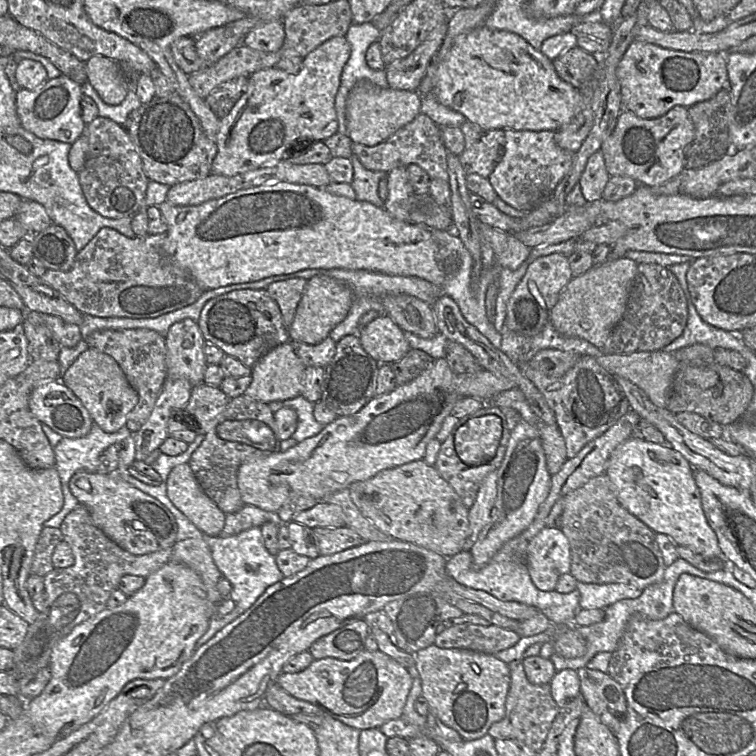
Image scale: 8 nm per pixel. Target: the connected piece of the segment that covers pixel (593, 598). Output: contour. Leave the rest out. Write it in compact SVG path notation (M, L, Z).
M577 582L576 590L579 592L579 606L581 609L593 609L606 607L622 599L637 598L643 592L622 583L593 584Z

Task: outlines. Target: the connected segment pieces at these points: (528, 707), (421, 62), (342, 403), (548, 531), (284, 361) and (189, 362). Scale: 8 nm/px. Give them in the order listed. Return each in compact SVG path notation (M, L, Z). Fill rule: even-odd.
M514 660L508 665L510 687L505 702L505 716L489 728L488 735L494 739L519 740L538 753L560 708L552 697L550 683L530 683L525 675L522 660Z
M448 19L438 24L407 57L386 65L389 87L398 90L418 90L428 67L444 42L447 31Z
M349 334L336 342L336 352L324 367L323 401L338 417L351 416L375 397L375 386L380 363L362 347L358 334Z
M545 527L528 543L526 564L533 584L541 591L554 591L559 577L569 573L570 544L557 527Z
M283 343L252 366L252 381L243 395L264 403L301 395L305 368L292 343Z
M185 319L173 324L165 343L167 377L186 379L193 386L204 383L208 365L204 355L206 341L197 322Z

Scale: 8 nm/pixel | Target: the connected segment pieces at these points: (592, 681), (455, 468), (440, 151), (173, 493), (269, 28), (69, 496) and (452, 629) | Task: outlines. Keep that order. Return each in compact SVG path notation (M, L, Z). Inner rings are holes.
M581 667L577 673L580 679L580 695L585 703L616 734L627 714L626 697L621 686L607 672Z
M487 405L484 408L481 408L477 410L476 412L459 419L458 422L453 427L453 429L451 430L448 437L446 438L446 440L441 443L441 448L438 453L436 462L434 464L434 468L438 471L440 476L453 488L453 490L460 497L462 503L465 505L466 508L469 509L474 504L478 490L482 482L484 481L484 479L491 472L497 471L499 467L501 466L506 450L507 450L508 441L510 439L510 436L511 436L511 431L507 427L507 422L506 422L506 418L503 413L503 410L500 407L497 407L495 405ZM490 414L498 416L501 419L501 423L503 427L502 437L501 437L496 455L492 459L492 461L486 465L470 467L466 465L465 463L463 463L457 456L455 452L455 447L454 447L454 436L456 434L456 431L460 427L465 425L469 420L481 417L481 416L485 416L485 415L490 415Z
M421 112L387 140L375 146L353 143L352 150L368 170L388 173L397 167L407 167L410 164L416 164L428 173L431 180L441 179L449 182L448 150L443 143L441 127L429 116Z
M188 463L175 466L169 473L167 496L203 534L220 535L226 514L204 493Z
M282 20L260 23L252 28L242 39L242 44L262 52L278 51L285 40Z
M93 423L89 433L84 437L62 438L62 440L53 448L53 451L55 455L55 467L59 473L64 496L63 507L57 514L44 522L44 527L59 528L67 514L81 505L69 489L69 480L72 475L78 470L85 470L90 473L97 472L101 453L110 445L120 443L131 434L133 433L125 426L114 433L106 433L96 423Z
M453 624L435 637L434 644L443 649L465 649L496 654L514 646L521 636L497 625Z

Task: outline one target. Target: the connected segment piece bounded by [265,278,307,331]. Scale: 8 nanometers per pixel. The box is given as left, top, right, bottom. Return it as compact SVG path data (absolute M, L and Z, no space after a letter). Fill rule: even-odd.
M291 278L273 282L265 289L278 304L287 331L295 317L306 283L307 280L303 278Z

